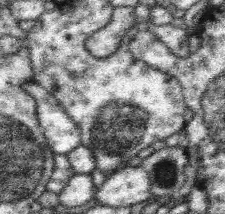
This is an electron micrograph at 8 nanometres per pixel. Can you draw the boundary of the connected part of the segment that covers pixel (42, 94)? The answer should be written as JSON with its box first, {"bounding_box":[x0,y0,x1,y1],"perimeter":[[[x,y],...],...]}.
{"bounding_box":[23,81,81,155],"perimeter":[[[33,81],[23,85],[36,102],[38,122],[54,154],[67,155],[81,145],[81,132],[77,123],[66,114],[60,102],[44,87]]]}

